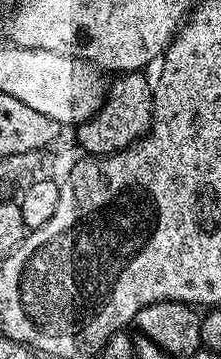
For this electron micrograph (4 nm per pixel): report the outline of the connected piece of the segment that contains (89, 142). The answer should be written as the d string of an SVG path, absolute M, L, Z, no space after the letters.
M125 72L108 87L105 103L99 108L99 112L94 118L89 118L86 122L76 127L77 142L82 146L84 153L89 156L104 156L114 154L120 150L126 150L133 142L139 141L144 134L149 133L149 128L153 124L153 82L145 79L146 75L141 72Z

